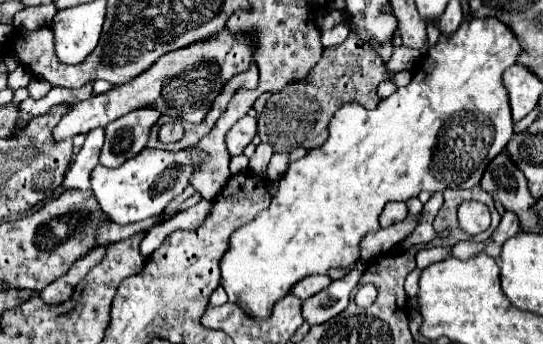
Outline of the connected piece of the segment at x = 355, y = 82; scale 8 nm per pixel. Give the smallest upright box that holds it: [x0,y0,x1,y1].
[259,36,391,152]

